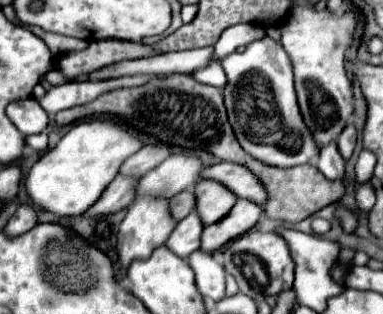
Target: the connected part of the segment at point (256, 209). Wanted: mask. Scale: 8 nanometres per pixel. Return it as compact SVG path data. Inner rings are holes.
M238 199L236 205L232 207L232 211L224 219L220 219L218 223L208 225L204 229L200 249L210 253L210 251L216 251L218 247L222 247L232 237L244 235L246 231L250 231L258 223L262 213L264 213L262 205L248 201L248 199Z

